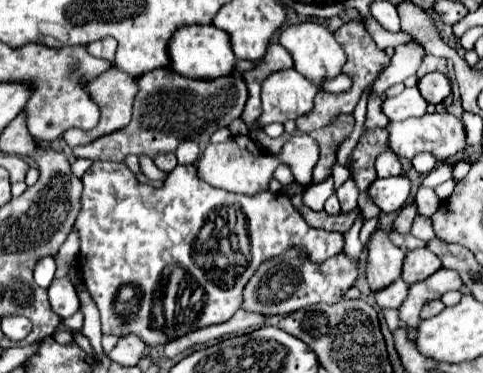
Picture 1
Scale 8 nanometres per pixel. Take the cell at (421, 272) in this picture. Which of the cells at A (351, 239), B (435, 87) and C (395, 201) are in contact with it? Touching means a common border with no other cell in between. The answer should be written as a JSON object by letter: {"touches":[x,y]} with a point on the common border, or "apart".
{"A":"apart","B":"apart","C":"apart"}

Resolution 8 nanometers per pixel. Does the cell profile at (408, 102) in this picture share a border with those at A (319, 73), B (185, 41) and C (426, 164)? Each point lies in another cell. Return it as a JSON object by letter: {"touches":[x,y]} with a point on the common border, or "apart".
{"A":"apart","B":"apart","C":"apart"}

